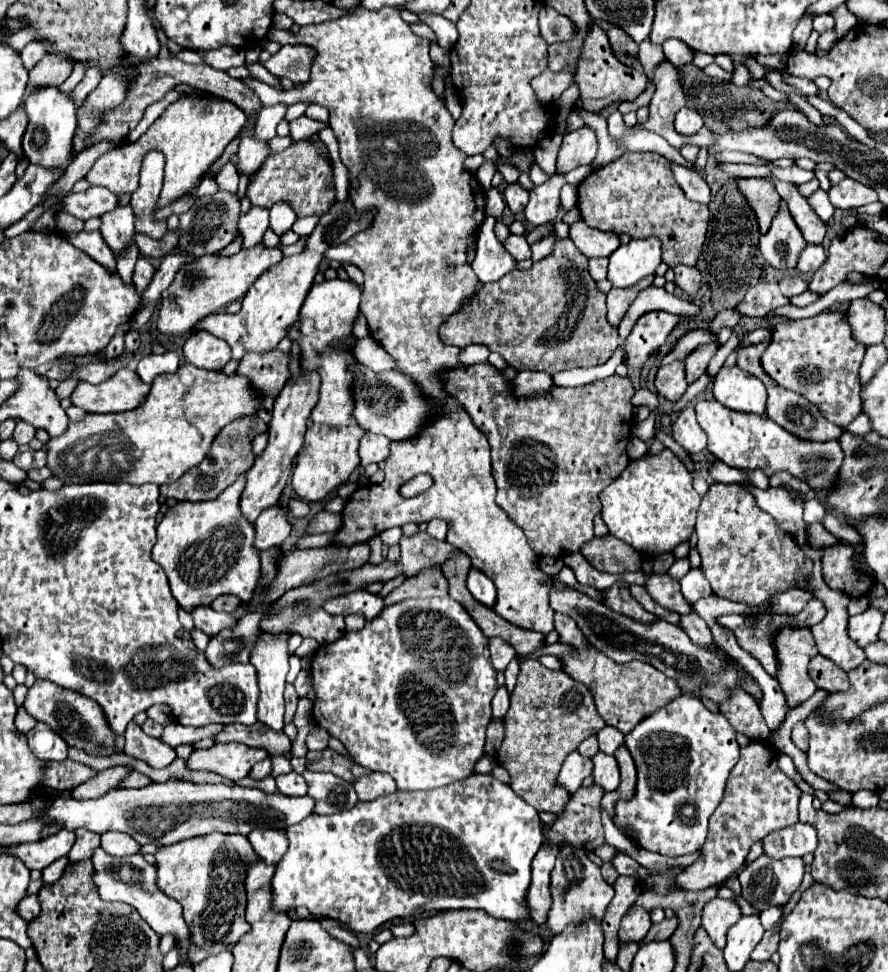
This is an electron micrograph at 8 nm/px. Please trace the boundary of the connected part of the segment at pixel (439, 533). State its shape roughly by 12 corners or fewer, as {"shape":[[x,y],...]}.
{"shape":[[431,520],[427,534],[435,540],[445,540],[447,522]]}

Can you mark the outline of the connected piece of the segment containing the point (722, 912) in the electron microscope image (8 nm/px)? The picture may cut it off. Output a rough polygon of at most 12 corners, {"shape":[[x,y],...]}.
{"shape":[[713,898],[701,926],[717,948],[741,916],[733,900]]}

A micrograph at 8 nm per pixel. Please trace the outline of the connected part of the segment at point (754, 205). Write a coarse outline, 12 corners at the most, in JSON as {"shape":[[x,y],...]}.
{"shape":[[739,178],[737,188],[767,234],[783,202],[771,178]]}

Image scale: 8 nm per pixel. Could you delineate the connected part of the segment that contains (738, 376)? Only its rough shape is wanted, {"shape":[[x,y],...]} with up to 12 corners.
{"shape":[[737,366],[719,370],[715,400],[767,416],[763,382]]}

